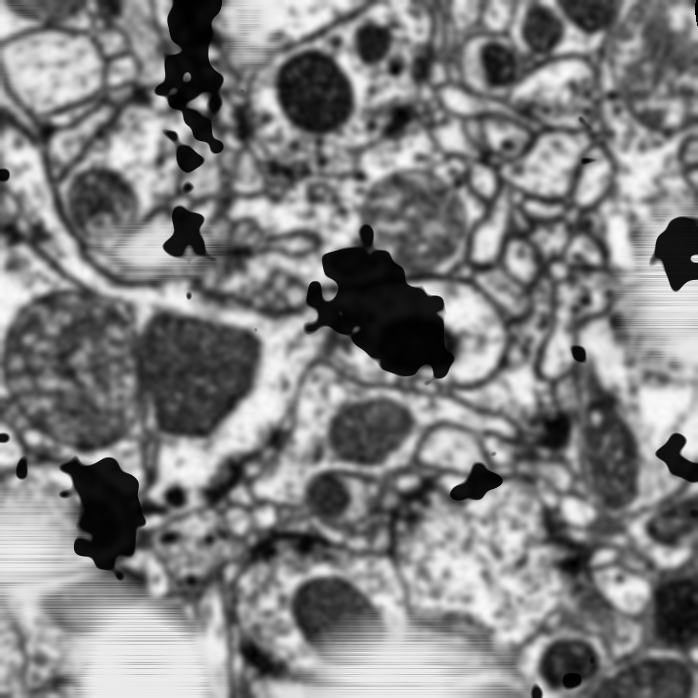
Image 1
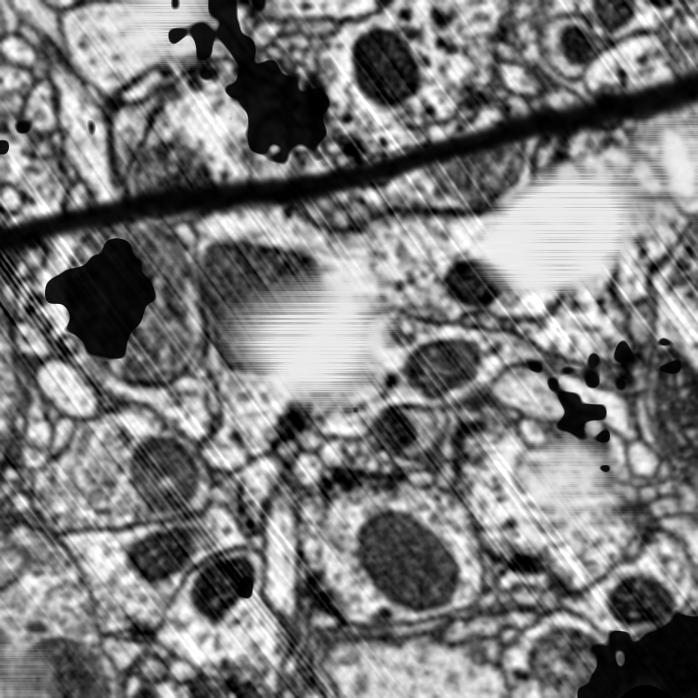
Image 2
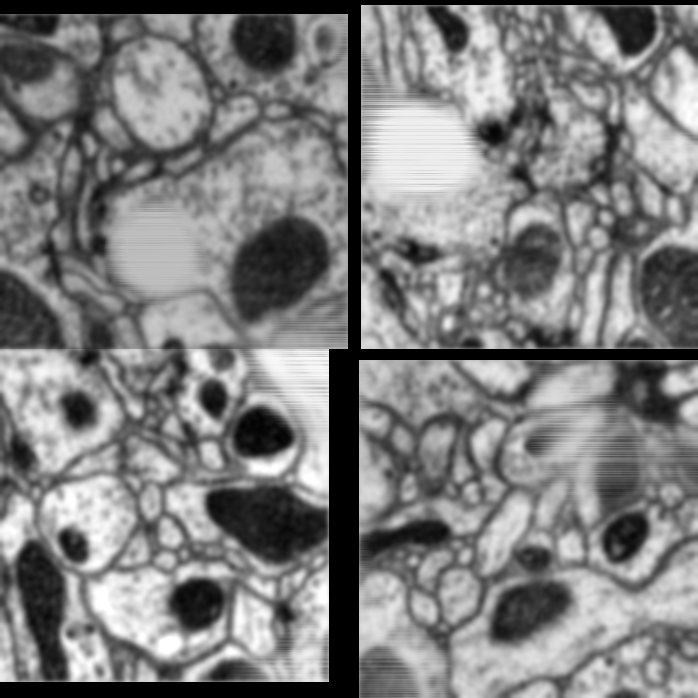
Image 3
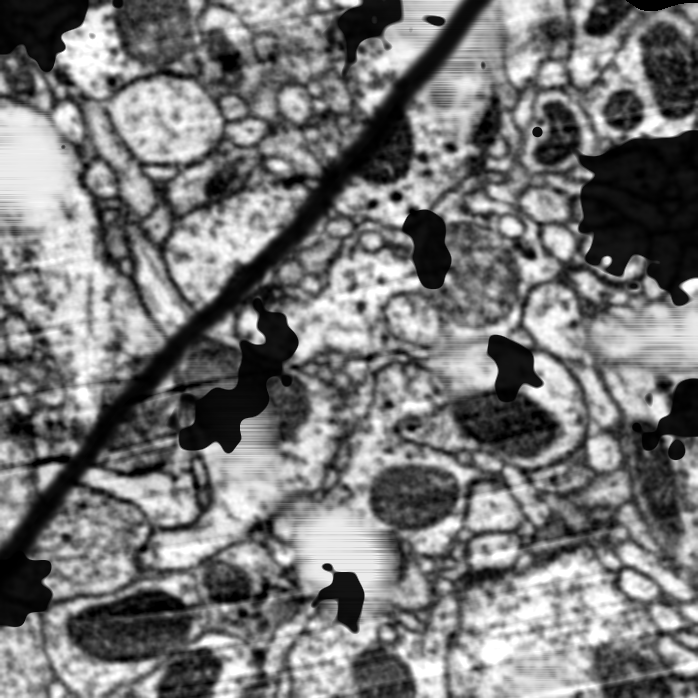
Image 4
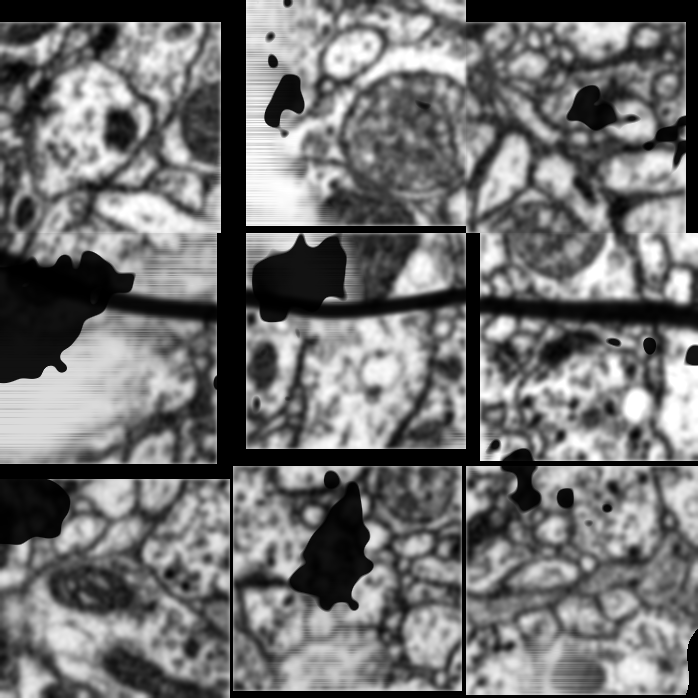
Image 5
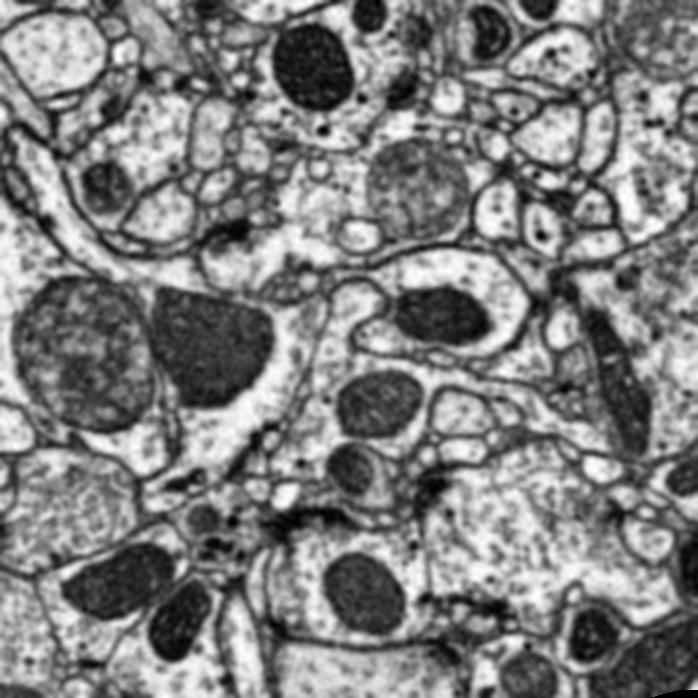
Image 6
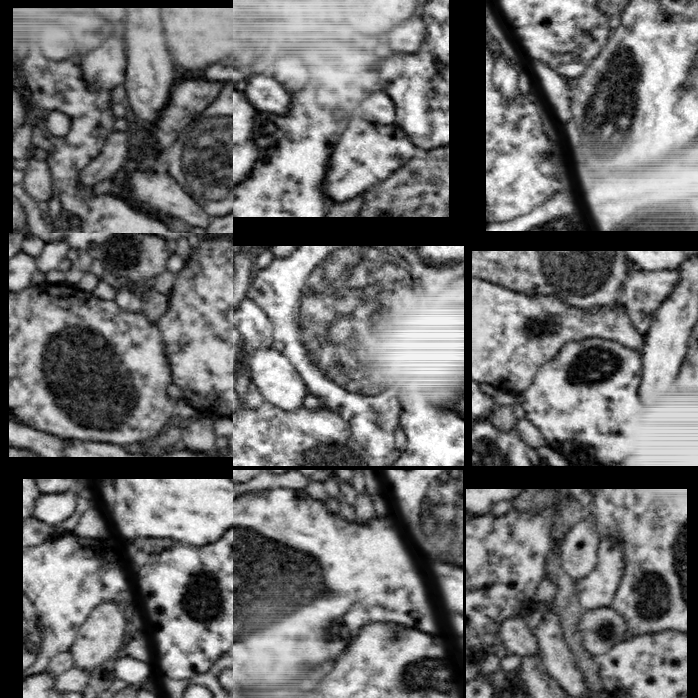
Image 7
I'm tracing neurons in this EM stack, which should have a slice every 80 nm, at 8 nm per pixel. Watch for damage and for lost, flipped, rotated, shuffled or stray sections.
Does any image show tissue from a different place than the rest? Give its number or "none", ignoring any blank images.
3

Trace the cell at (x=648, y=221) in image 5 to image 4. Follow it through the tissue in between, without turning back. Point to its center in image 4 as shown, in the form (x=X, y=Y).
(x=165, y=119)

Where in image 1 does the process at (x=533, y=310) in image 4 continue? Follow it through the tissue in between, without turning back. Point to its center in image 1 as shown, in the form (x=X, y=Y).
(x=487, y=242)

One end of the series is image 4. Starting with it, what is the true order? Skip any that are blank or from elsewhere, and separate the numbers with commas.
4, 6, 1, 2, 7, 5

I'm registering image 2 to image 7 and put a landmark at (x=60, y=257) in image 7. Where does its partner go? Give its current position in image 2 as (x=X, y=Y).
(x=341, y=451)

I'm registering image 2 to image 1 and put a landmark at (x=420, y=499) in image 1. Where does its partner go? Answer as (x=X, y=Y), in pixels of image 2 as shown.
(x=488, y=437)

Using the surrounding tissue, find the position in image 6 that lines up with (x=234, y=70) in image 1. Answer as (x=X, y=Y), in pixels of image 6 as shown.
(x=233, y=49)

